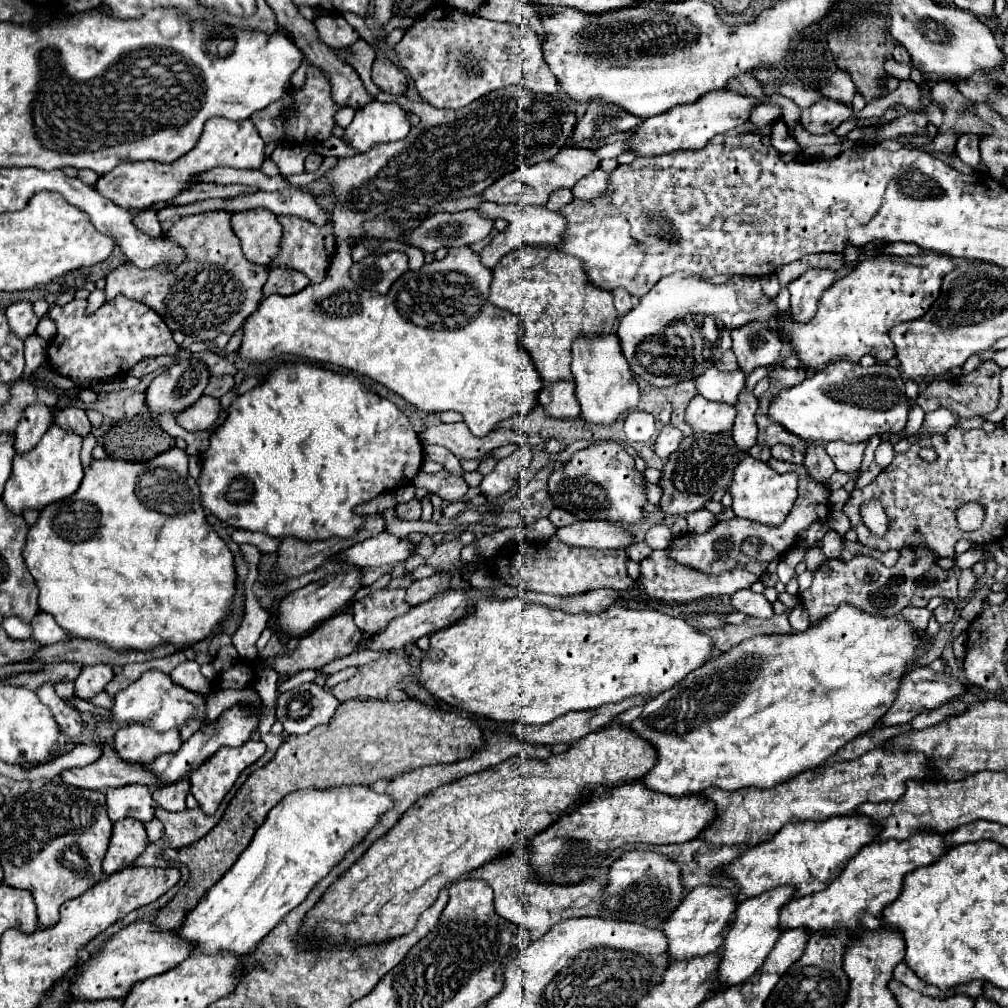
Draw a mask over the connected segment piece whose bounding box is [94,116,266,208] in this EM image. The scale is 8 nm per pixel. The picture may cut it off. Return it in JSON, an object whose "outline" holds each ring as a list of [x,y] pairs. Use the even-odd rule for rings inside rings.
{"outline":[[[214,116],[206,122],[204,132],[198,138],[198,144],[186,152],[182,158],[172,164],[142,160],[142,162],[122,162],[112,172],[98,176],[94,188],[108,200],[116,202],[122,208],[146,208],[156,202],[166,202],[176,196],[180,190],[188,188],[188,182],[194,174],[206,172],[214,166],[230,168],[260,168],[264,160],[264,140],[250,120],[232,122],[224,116]]]}

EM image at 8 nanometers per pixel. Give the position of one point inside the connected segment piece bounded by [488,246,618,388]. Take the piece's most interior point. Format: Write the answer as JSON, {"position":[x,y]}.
{"position":[550,293]}

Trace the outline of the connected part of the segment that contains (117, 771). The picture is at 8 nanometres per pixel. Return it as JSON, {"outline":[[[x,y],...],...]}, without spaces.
{"outline":[[[106,744],[102,756],[82,768],[70,768],[62,772],[62,780],[88,790],[106,790],[120,788],[128,784],[144,784],[144,786],[160,786],[160,776],[146,768],[138,768],[136,764],[126,764],[114,756],[114,750]]]}

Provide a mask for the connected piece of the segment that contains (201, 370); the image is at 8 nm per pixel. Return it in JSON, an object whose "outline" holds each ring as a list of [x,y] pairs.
{"outline":[[[178,360],[178,364],[174,364],[170,370],[166,370],[164,374],[158,374],[152,384],[146,390],[146,408],[150,410],[152,418],[158,422],[160,414],[174,414],[178,416],[180,412],[184,412],[186,408],[190,408],[204,392],[204,388],[208,386],[208,368],[200,362],[200,360]]]}

